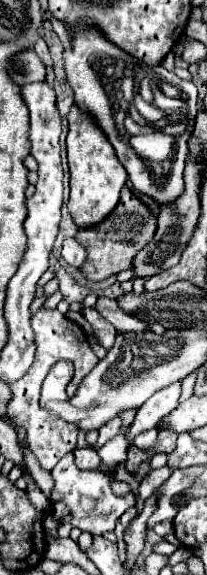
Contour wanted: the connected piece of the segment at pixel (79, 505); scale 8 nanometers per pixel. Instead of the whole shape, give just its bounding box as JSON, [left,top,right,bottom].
[51,410,137,536]

